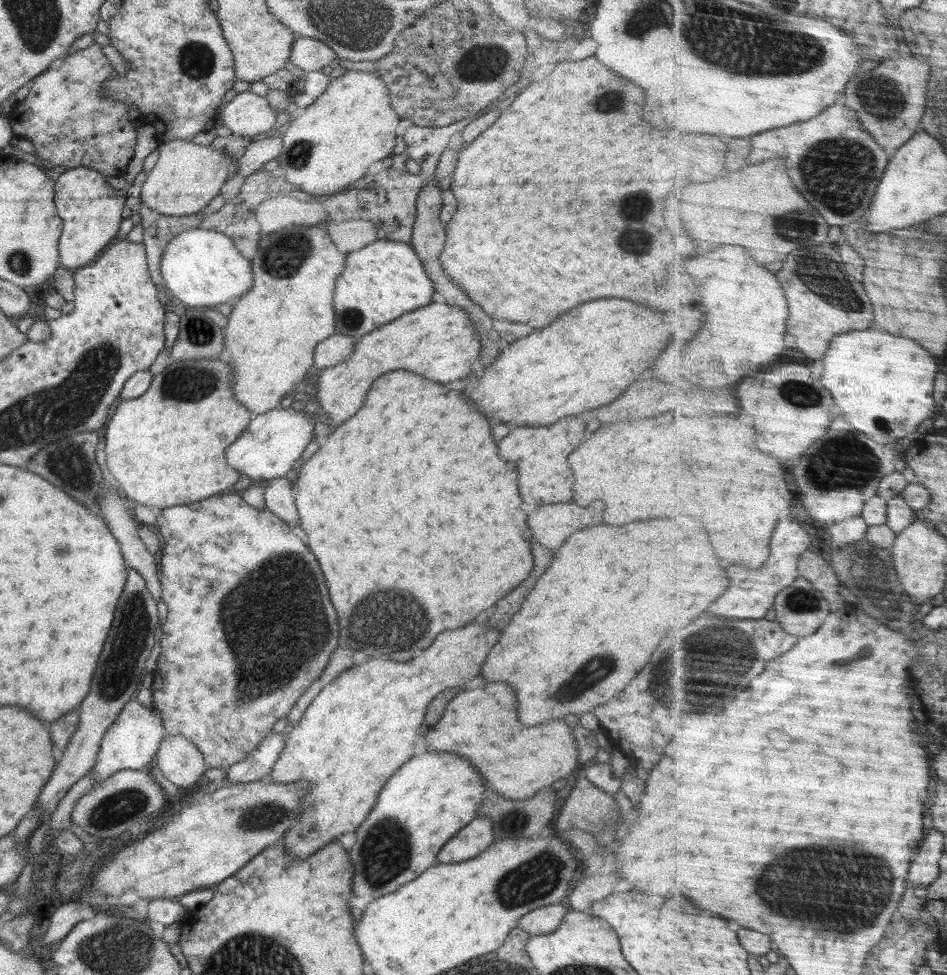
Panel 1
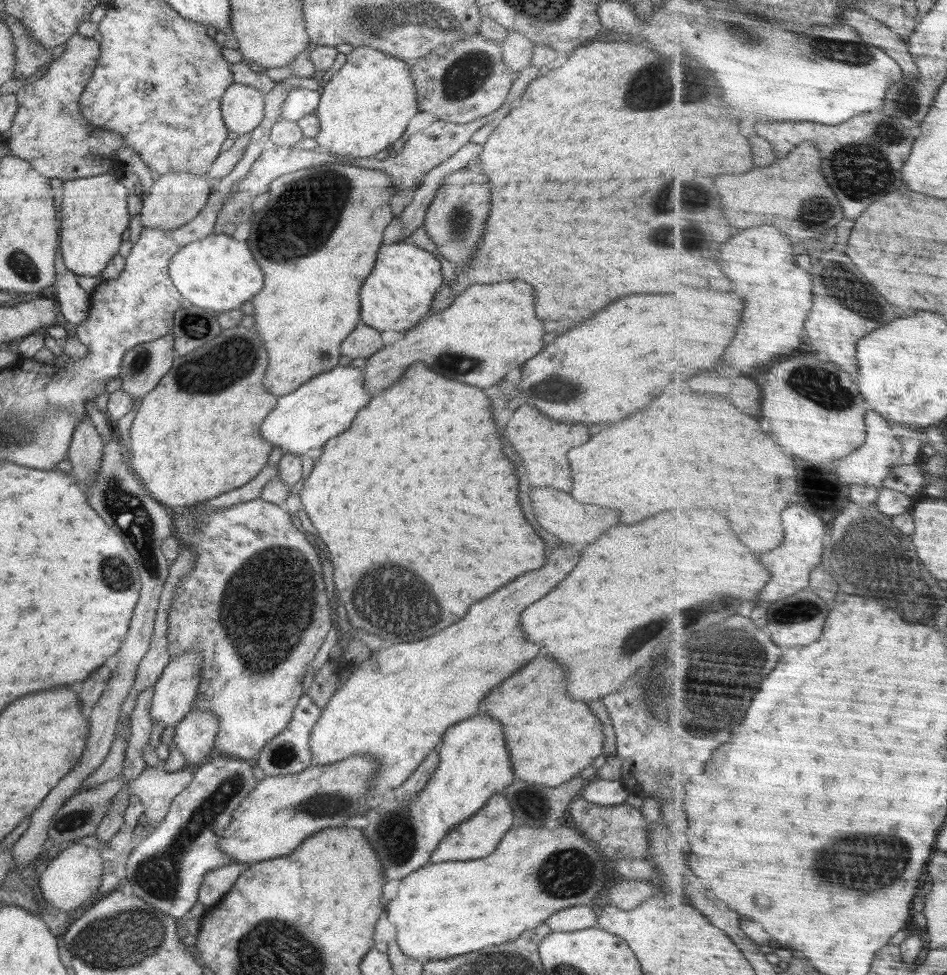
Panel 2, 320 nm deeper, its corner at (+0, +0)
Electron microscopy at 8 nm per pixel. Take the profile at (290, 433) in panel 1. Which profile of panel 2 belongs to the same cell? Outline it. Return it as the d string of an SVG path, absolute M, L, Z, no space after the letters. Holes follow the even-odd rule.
M336 365L332 370L312 377L294 392L278 396L276 406L261 426L261 437L272 447L301 456L312 448L323 447L330 438L342 434L359 410L371 399L365 391L364 373L351 365Z

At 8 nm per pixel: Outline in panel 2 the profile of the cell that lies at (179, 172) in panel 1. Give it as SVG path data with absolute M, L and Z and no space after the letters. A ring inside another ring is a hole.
M192 171L160 175L153 181L152 189L142 198L143 207L140 214L142 227L176 230L188 224L204 208L215 187L216 185L206 175L192 175Z

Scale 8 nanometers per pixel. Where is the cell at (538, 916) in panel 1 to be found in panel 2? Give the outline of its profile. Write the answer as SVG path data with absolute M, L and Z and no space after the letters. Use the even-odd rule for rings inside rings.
M582 905L572 906L558 913L550 915L544 923L552 928L552 932L574 932L574 930L584 930L596 924L596 914L592 912L594 906Z

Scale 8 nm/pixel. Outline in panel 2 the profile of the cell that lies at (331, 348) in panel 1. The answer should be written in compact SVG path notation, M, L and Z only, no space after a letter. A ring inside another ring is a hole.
M360 321L355 329L342 341L340 350L341 356L351 356L353 359L370 358L383 346L380 332Z

